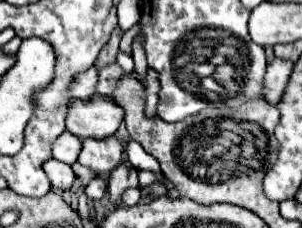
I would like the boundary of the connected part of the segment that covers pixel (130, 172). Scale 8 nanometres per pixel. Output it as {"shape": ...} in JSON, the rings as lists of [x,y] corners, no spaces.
{"shape":[[[121,164],[111,172],[111,176],[109,176],[109,202],[113,204],[113,208],[121,206],[123,192],[133,186],[139,186],[135,168],[127,168],[125,164]]]}

